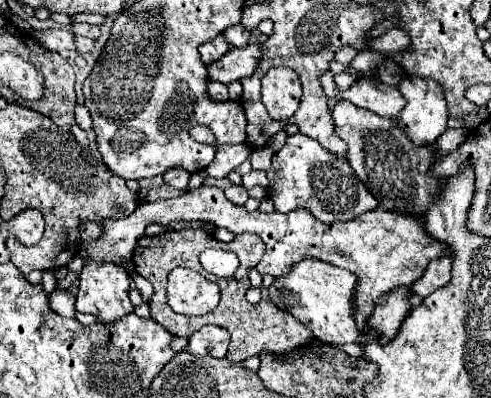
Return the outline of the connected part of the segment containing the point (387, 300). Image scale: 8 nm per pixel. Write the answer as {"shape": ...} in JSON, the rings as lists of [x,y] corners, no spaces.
{"shape":[[[398,287],[378,299],[374,313],[368,321],[368,327],[372,327],[374,331],[378,331],[382,335],[380,337],[382,345],[394,339],[394,335],[398,333],[398,329],[402,325],[402,319],[412,309],[412,305],[408,301],[410,295],[412,295],[410,287]]]}

